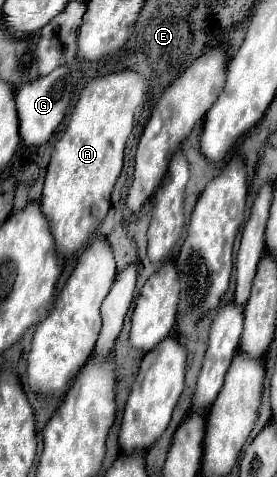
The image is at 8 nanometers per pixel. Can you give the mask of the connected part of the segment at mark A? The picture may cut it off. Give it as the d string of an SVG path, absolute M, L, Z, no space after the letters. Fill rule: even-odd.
M134 69L96 77L80 91L68 127L52 151L40 199L62 257L72 257L106 217L112 187L122 171L124 147L134 127L134 113L142 105L144 93L144 79Z

